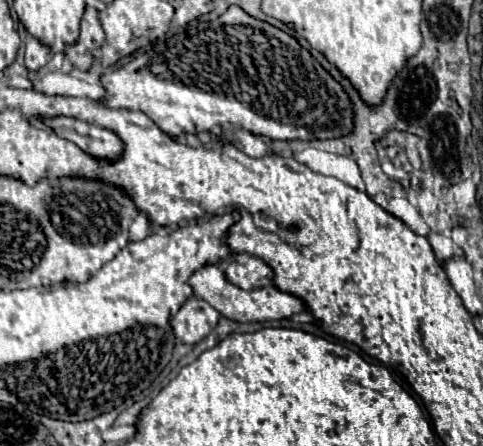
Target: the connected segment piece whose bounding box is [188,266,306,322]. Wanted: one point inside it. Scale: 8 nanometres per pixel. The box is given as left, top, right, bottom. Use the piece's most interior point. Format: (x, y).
(209, 283)

